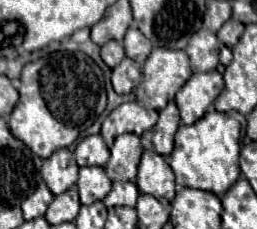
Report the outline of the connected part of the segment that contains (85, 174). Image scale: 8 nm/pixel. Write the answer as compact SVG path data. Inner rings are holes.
M85 166L79 170L77 180L81 204L93 204L103 200L111 190L111 180L101 166Z

